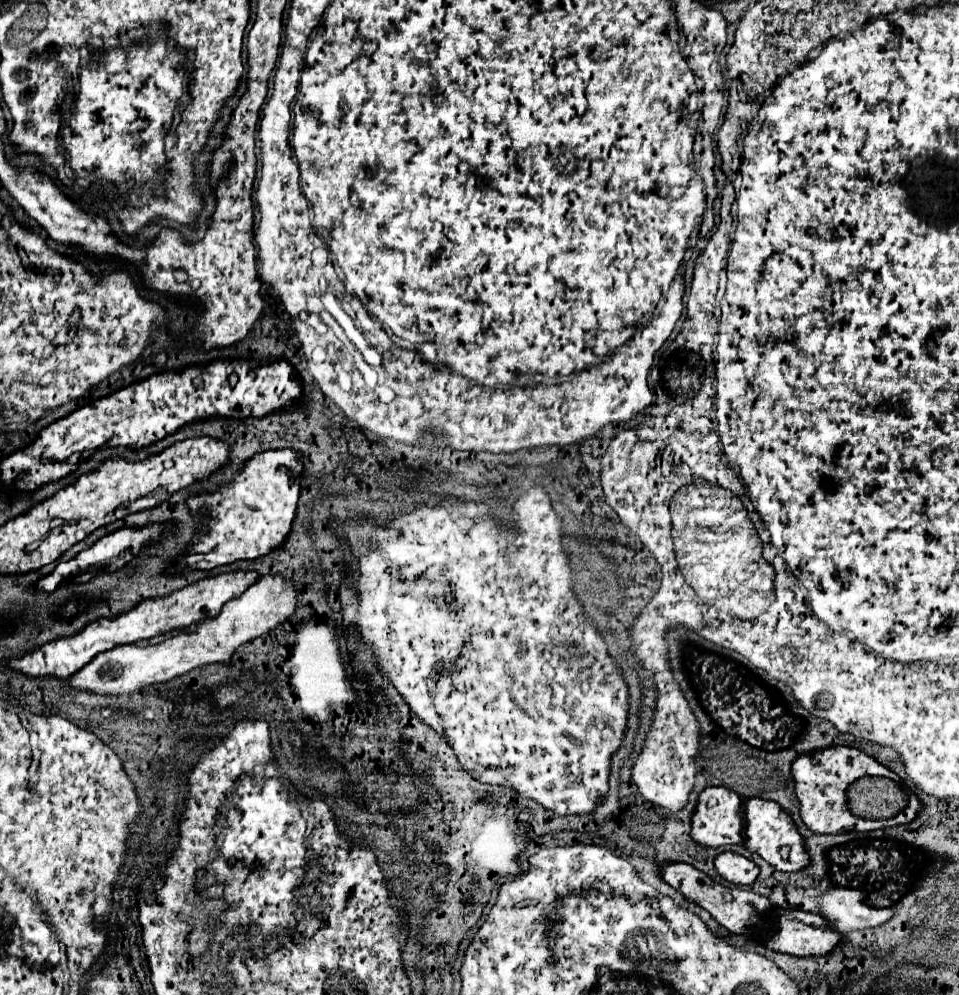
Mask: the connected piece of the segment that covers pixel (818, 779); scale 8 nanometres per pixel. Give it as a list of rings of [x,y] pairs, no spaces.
[[[832,746],[820,752],[814,752],[810,758],[798,758],[792,764],[792,774],[796,782],[796,796],[800,800],[800,812],[804,824],[816,834],[840,834],[856,828],[858,816],[848,808],[848,788],[862,776],[888,776],[892,780],[902,780],[894,776],[886,766],[876,762],[872,756],[864,754],[858,748]]]

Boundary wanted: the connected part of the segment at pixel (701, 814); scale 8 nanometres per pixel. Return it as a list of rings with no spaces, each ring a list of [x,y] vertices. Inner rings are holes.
[[[724,786],[706,788],[700,794],[694,818],[692,818],[692,838],[702,846],[730,846],[744,842],[744,798]]]

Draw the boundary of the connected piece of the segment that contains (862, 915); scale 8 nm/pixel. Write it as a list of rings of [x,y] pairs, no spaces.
[[[834,888],[820,898],[820,914],[838,932],[856,928],[876,928],[892,918],[892,908],[872,908],[864,904],[864,892],[854,888]]]

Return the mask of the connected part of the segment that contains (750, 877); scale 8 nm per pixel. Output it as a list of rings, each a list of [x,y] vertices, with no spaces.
[[[722,852],[716,858],[716,870],[724,880],[728,880],[732,884],[740,884],[740,886],[754,884],[756,876],[760,872],[752,860],[740,856],[740,854],[734,854],[734,852]]]

